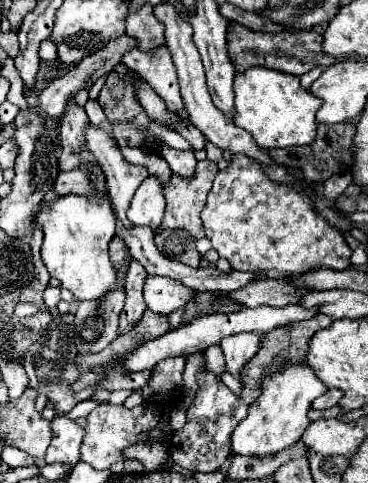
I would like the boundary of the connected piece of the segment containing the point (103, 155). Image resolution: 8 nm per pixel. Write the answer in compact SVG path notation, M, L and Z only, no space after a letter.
M89 121L85 123L85 147L95 155L97 163L103 167L103 171L105 171L105 175L107 175L107 185L109 185L107 189L109 189L111 207L113 207L115 217L117 217L125 227L131 227L131 223L129 223L125 211L127 211L127 207L129 207L129 203L131 203L131 199L133 199L133 193L135 193L137 187L145 181L145 177L149 175L147 167L127 163L125 157L123 157L123 153L121 153L121 149L119 149L119 145L117 145L117 141L115 141L105 129L95 127L95 125L91 125Z

